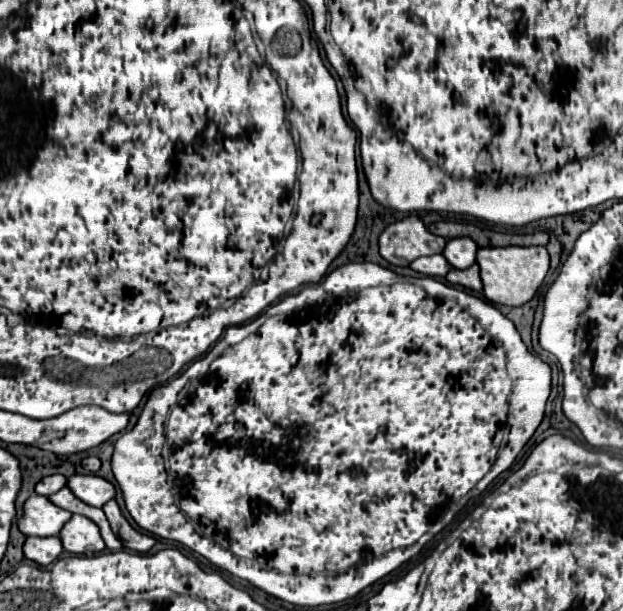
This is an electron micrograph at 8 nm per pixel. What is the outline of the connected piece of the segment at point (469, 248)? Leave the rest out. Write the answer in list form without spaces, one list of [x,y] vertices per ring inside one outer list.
[[[451,238],[443,256],[453,268],[469,268],[477,260],[477,244],[471,238]]]

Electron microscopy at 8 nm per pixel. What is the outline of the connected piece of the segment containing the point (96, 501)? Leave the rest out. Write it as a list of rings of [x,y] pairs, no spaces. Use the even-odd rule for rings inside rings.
[[[75,474],[69,478],[67,486],[89,506],[101,508],[105,502],[115,498],[115,486],[97,474]]]

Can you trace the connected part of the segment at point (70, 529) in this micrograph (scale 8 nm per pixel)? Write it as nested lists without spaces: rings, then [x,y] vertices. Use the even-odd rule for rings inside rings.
[[[79,514],[71,516],[71,520],[63,526],[61,540],[63,540],[63,548],[71,554],[93,556],[105,550],[105,542],[99,534],[97,524]]]

